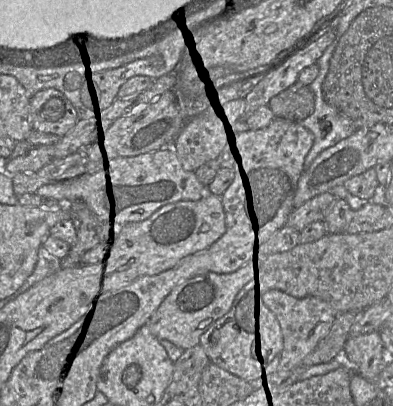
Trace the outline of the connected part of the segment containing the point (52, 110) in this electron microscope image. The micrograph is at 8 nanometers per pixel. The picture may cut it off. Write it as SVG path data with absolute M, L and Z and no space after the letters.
M51 88L41 90L32 96L29 106L33 131L62 137L78 121L71 103L62 93Z

